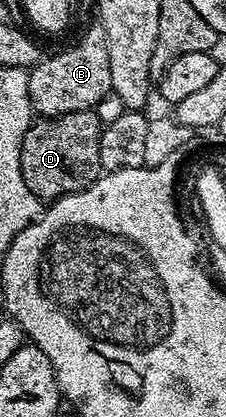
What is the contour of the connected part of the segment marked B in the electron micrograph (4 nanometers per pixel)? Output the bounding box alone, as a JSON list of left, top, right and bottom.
[27,33,111,118]

